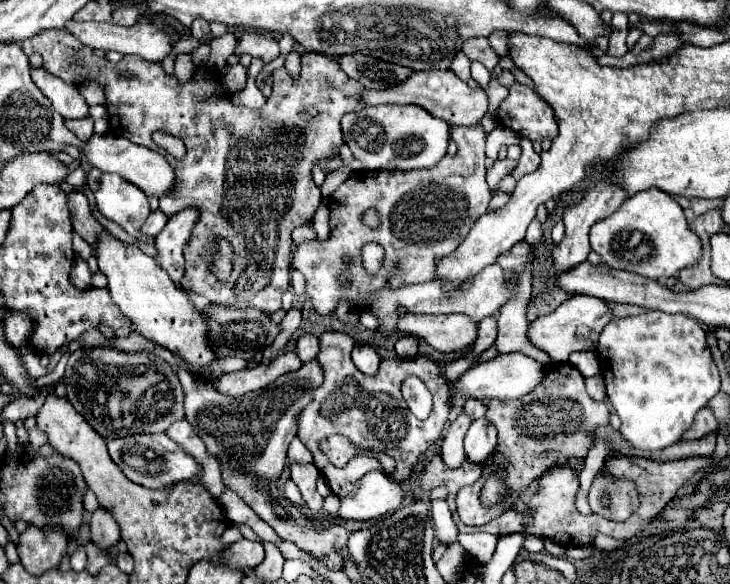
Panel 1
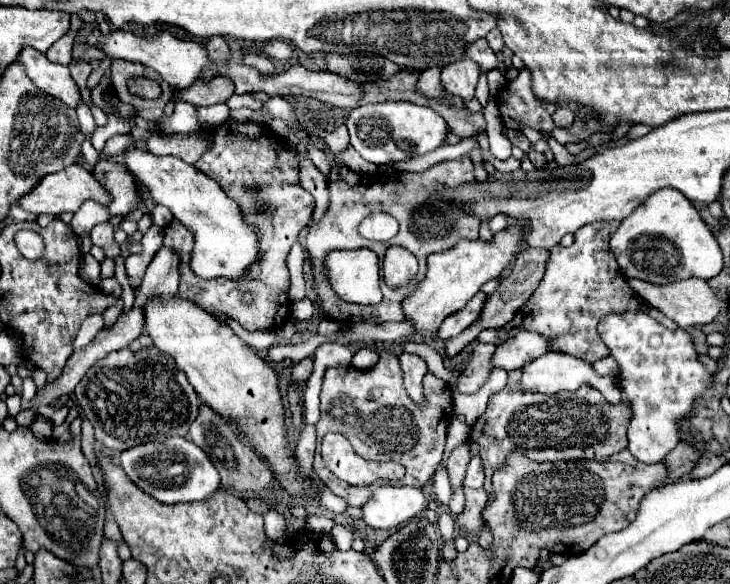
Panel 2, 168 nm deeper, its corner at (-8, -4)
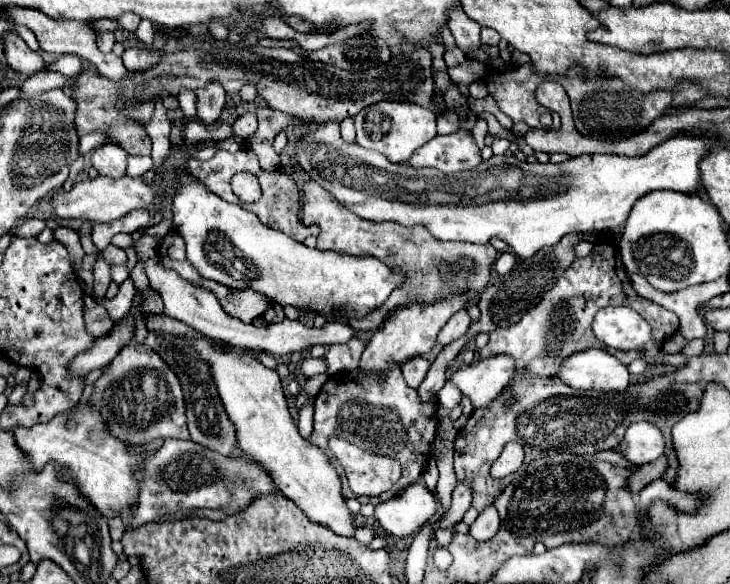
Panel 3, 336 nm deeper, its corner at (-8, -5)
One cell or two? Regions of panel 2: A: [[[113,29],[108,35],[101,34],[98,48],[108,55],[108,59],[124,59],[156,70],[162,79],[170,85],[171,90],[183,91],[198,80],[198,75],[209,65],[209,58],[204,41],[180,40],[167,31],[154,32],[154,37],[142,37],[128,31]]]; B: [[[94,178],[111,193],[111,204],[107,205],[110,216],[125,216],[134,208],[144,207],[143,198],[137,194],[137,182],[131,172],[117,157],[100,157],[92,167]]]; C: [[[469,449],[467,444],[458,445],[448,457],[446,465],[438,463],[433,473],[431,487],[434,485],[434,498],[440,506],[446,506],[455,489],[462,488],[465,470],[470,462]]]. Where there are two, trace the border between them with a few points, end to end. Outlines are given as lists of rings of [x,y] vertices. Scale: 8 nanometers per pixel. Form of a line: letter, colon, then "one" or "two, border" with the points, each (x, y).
A: one
B: one
C: two, border (446, 465), (448, 482), (452, 492)

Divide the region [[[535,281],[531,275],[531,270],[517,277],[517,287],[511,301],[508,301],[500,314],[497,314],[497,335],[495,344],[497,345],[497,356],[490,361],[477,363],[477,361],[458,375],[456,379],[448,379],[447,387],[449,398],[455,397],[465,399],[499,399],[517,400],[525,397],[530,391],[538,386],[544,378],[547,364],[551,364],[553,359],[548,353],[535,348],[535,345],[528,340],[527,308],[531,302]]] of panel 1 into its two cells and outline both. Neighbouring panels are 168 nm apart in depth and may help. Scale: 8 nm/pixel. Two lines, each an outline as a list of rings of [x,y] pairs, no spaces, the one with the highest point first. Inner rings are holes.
[[[531,270],[517,277],[517,287],[511,301],[508,301],[500,314],[497,314],[497,335],[495,344],[497,354],[522,352],[533,357],[542,364],[551,364],[553,359],[548,353],[535,348],[535,345],[528,340],[527,308],[531,302],[535,281]]]
[[[513,352],[506,354],[497,354],[490,361],[477,363],[477,361],[458,375],[456,379],[448,379],[447,387],[449,398],[455,397],[465,399],[499,399],[499,400],[517,400],[525,397],[530,391],[538,386],[544,378],[547,364],[536,361],[533,357],[525,355],[522,352]]]

